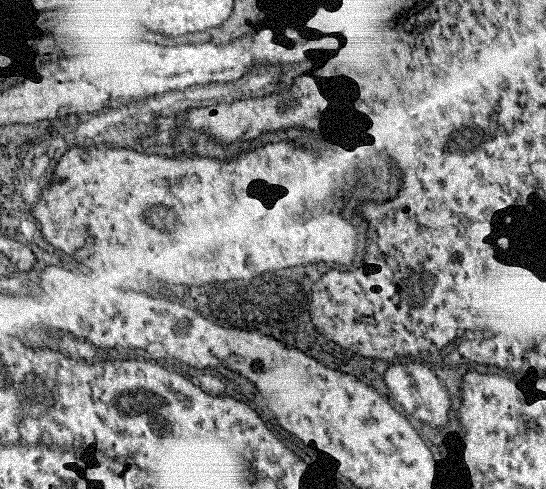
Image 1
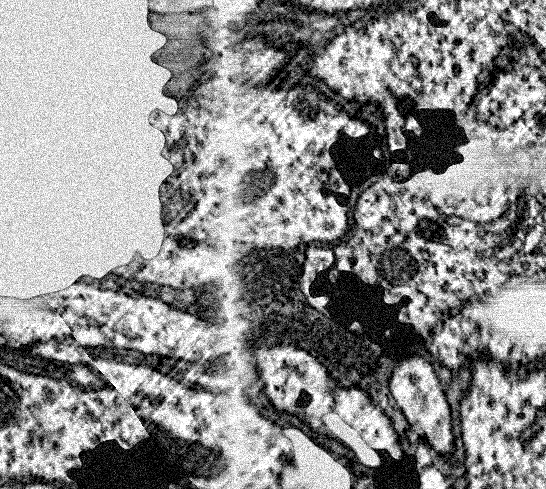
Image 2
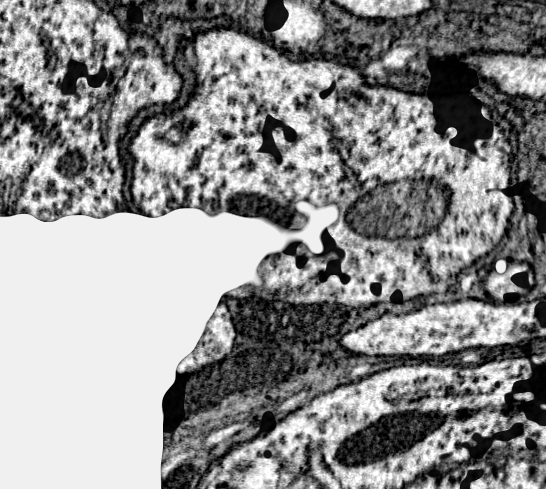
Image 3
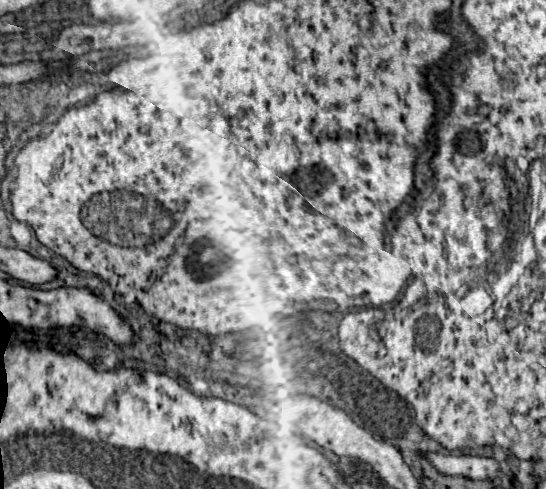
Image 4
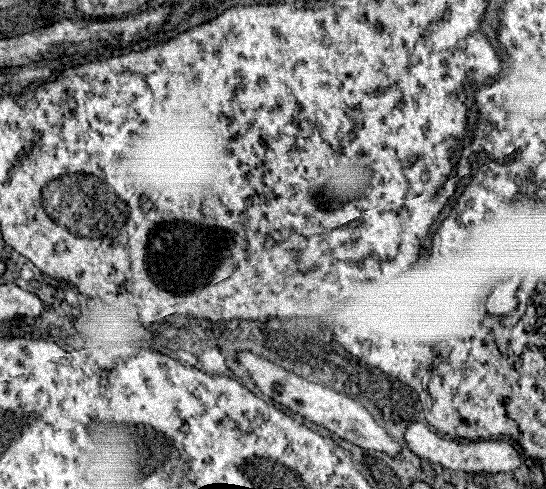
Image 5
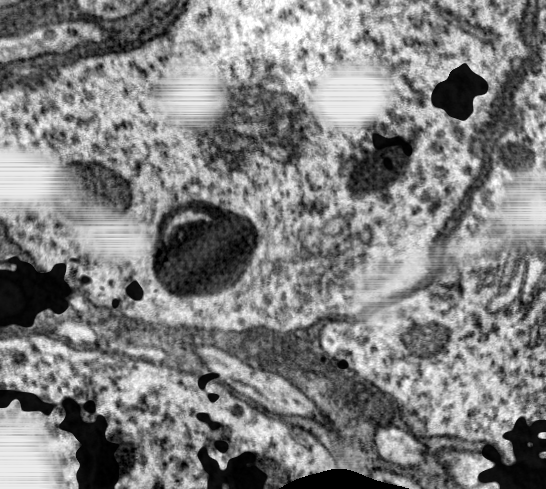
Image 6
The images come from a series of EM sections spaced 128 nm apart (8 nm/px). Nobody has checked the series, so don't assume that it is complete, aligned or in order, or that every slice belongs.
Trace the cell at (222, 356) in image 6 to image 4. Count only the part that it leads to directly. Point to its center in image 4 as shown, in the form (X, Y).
(330, 428)

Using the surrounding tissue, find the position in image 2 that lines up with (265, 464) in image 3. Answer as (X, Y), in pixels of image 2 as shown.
(274, 443)

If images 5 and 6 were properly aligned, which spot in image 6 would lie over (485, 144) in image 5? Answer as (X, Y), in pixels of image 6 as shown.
(506, 135)

